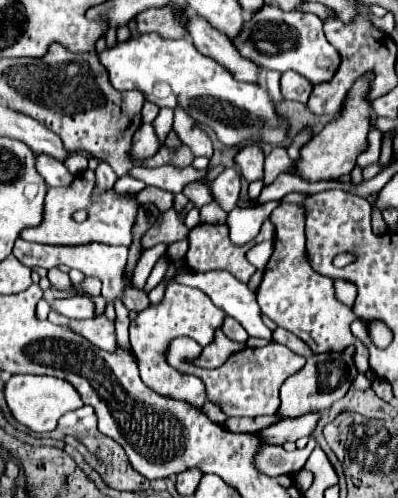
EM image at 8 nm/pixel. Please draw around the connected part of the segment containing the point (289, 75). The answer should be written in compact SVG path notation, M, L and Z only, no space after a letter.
M287 71L281 75L281 93L285 99L293 99L293 101L301 101L305 103L309 93L311 93L311 83L299 75L299 73L293 73L293 71Z

